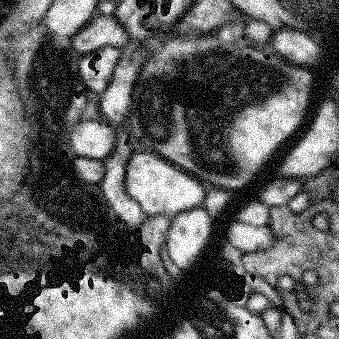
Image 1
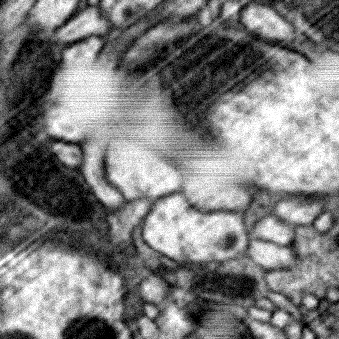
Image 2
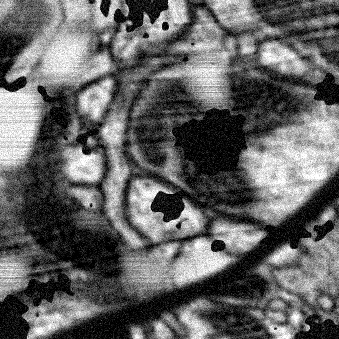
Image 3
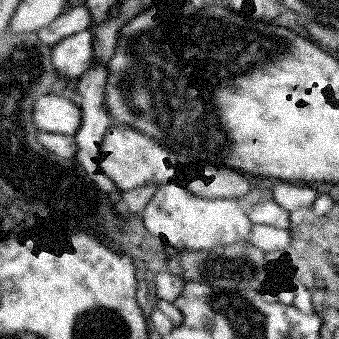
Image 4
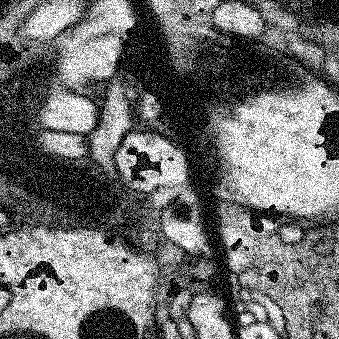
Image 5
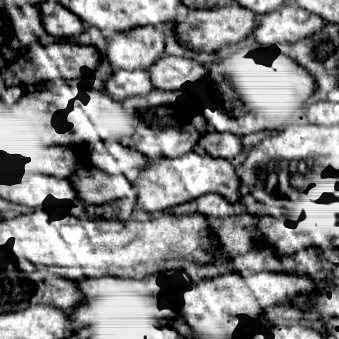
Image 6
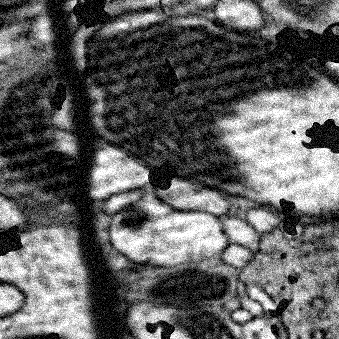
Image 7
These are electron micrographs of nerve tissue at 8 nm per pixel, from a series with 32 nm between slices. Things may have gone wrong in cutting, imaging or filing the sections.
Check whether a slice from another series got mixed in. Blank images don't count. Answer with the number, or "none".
6

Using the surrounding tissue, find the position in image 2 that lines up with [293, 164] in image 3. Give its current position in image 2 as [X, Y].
[267, 122]

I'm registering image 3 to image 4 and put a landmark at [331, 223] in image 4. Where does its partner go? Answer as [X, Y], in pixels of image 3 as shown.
[335, 236]

